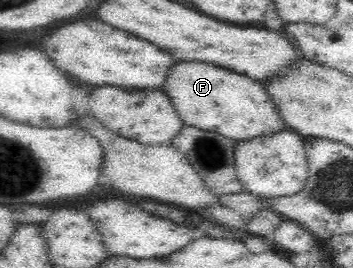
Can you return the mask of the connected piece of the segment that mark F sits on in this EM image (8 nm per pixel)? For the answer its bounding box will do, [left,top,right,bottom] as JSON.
[164,62,288,142]

